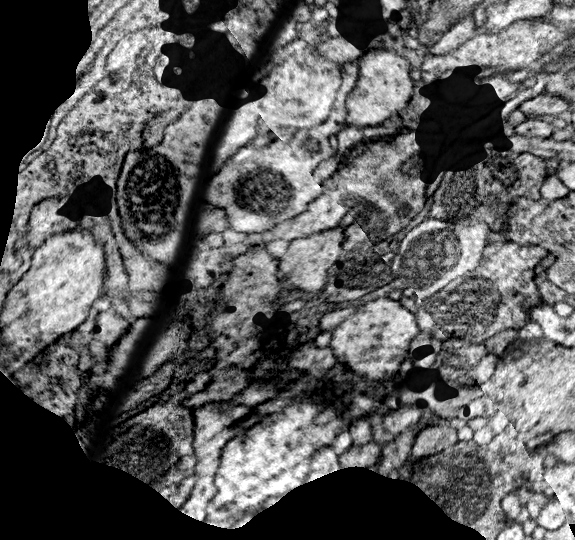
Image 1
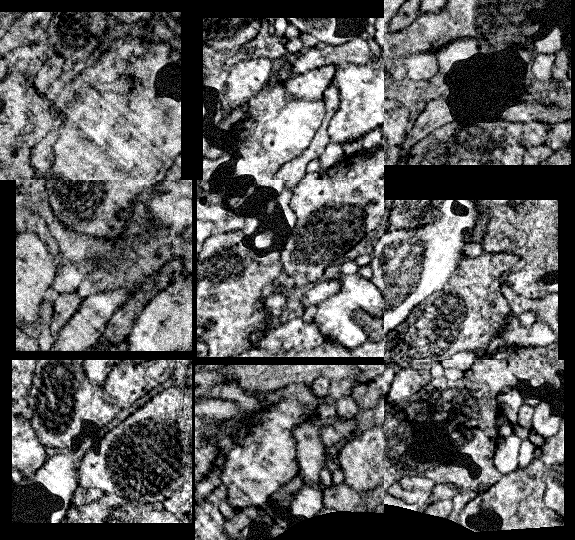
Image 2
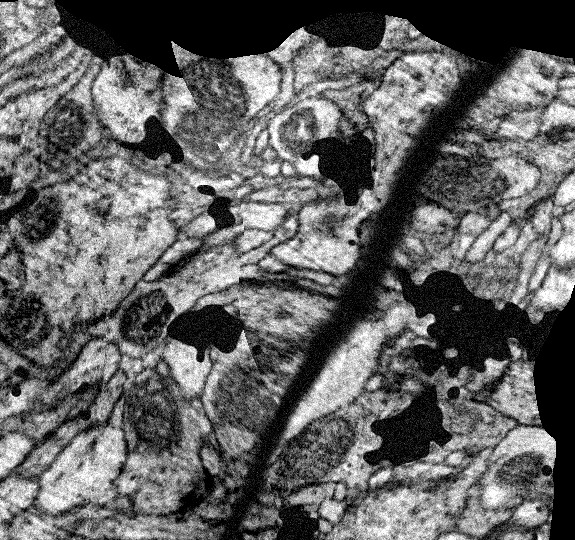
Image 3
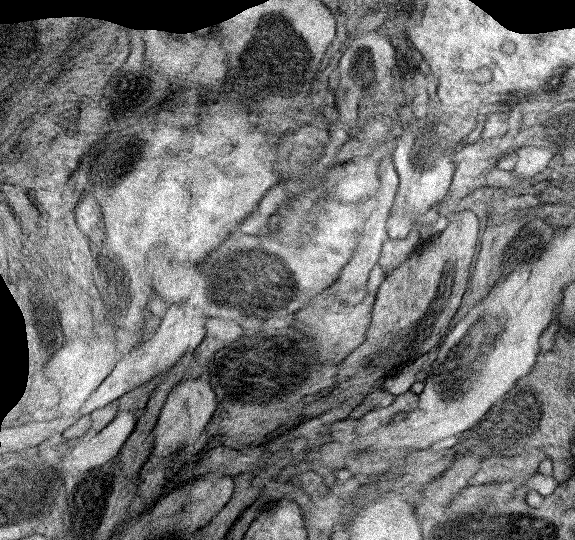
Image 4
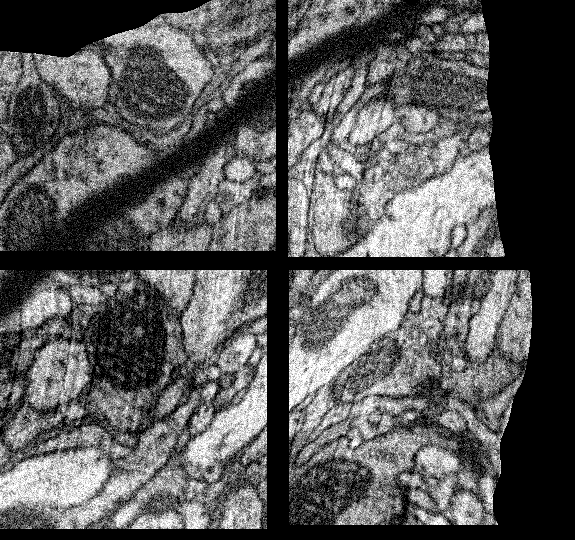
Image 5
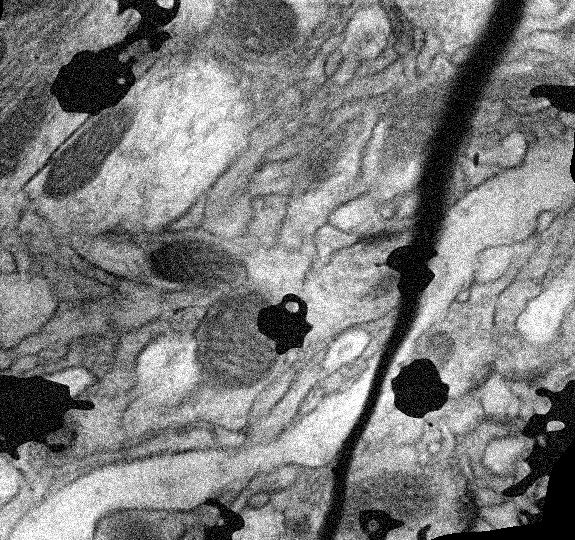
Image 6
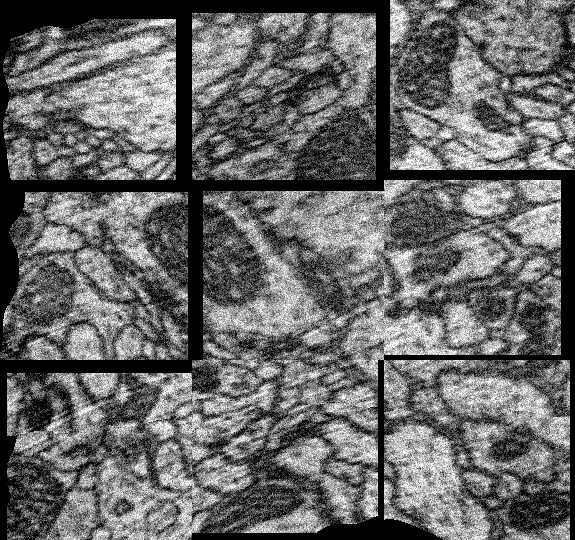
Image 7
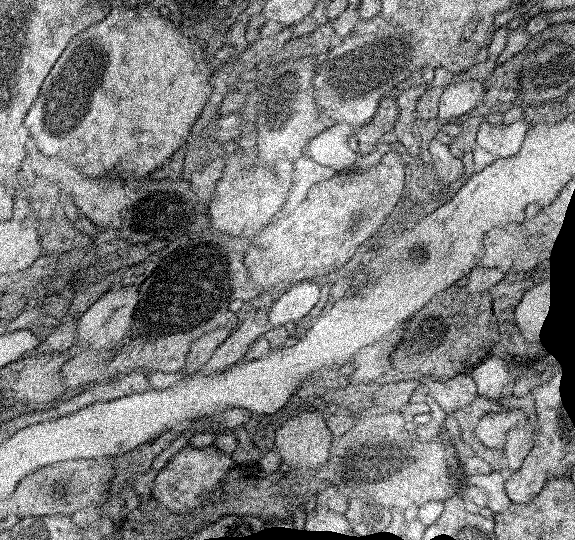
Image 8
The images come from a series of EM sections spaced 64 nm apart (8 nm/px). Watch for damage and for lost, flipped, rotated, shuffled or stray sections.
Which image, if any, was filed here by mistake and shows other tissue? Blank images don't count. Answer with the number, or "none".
7

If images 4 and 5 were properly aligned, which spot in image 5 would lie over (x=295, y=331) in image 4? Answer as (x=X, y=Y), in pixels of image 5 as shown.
(x=140, y=294)

